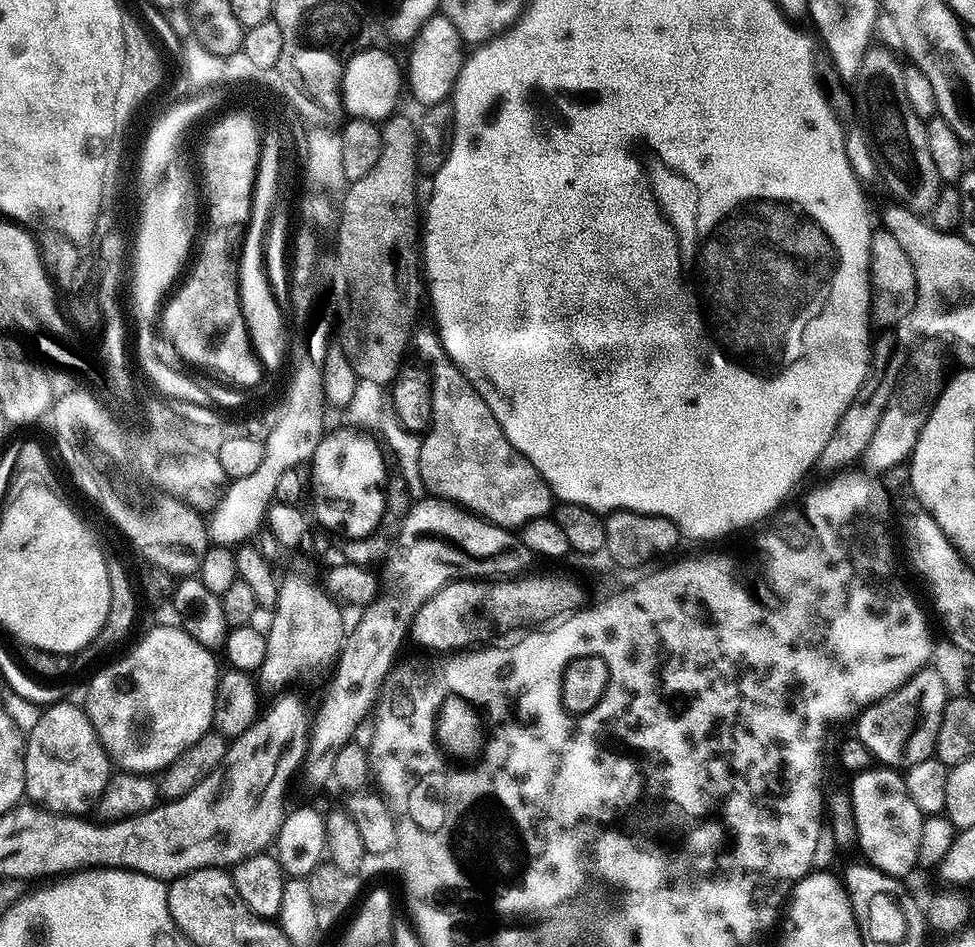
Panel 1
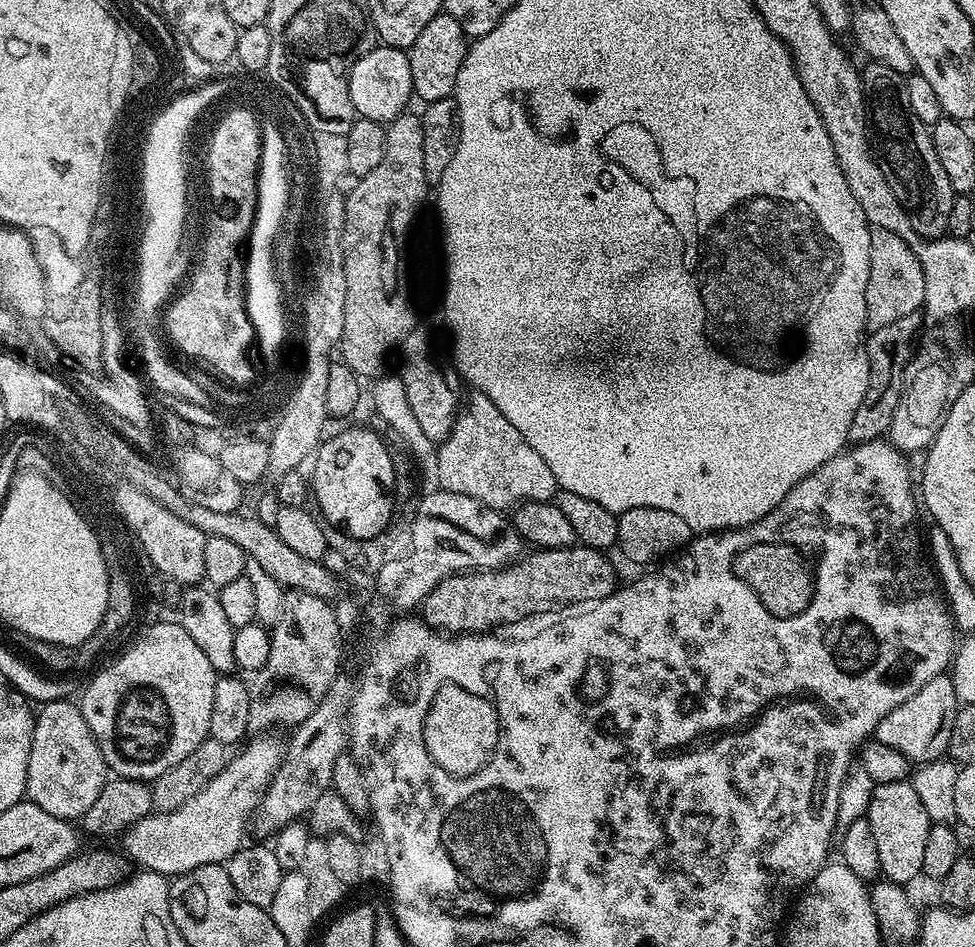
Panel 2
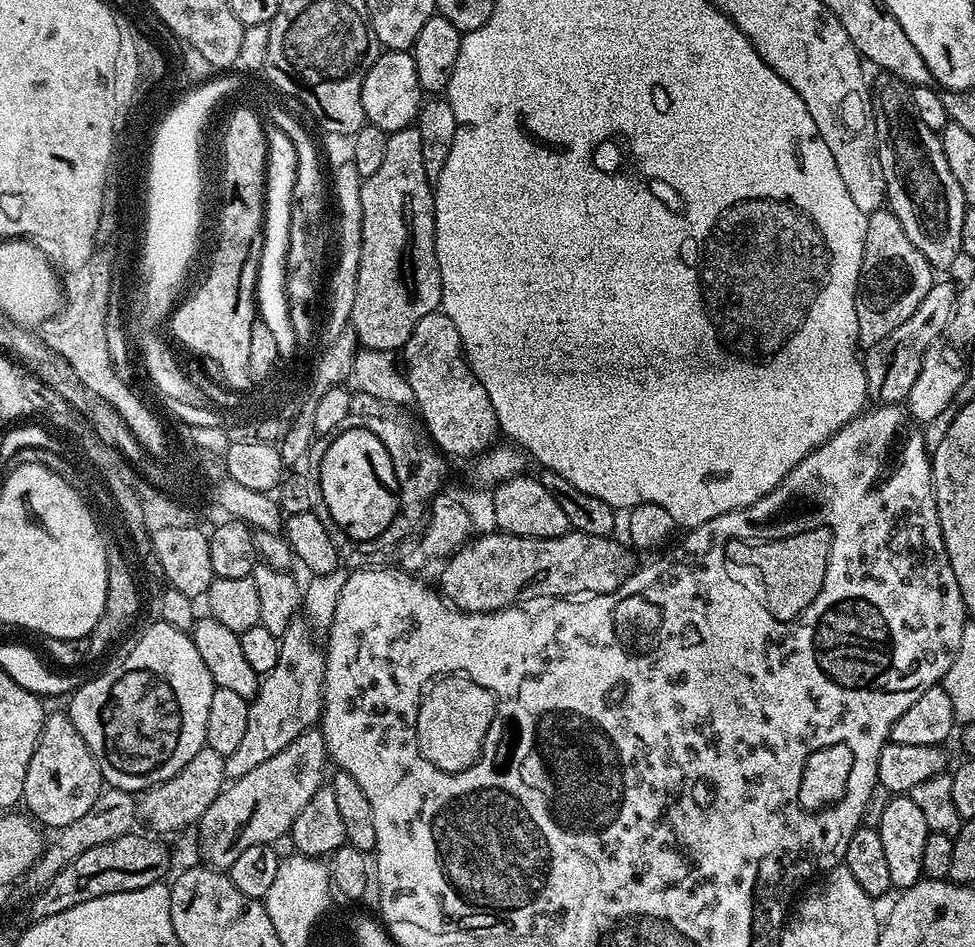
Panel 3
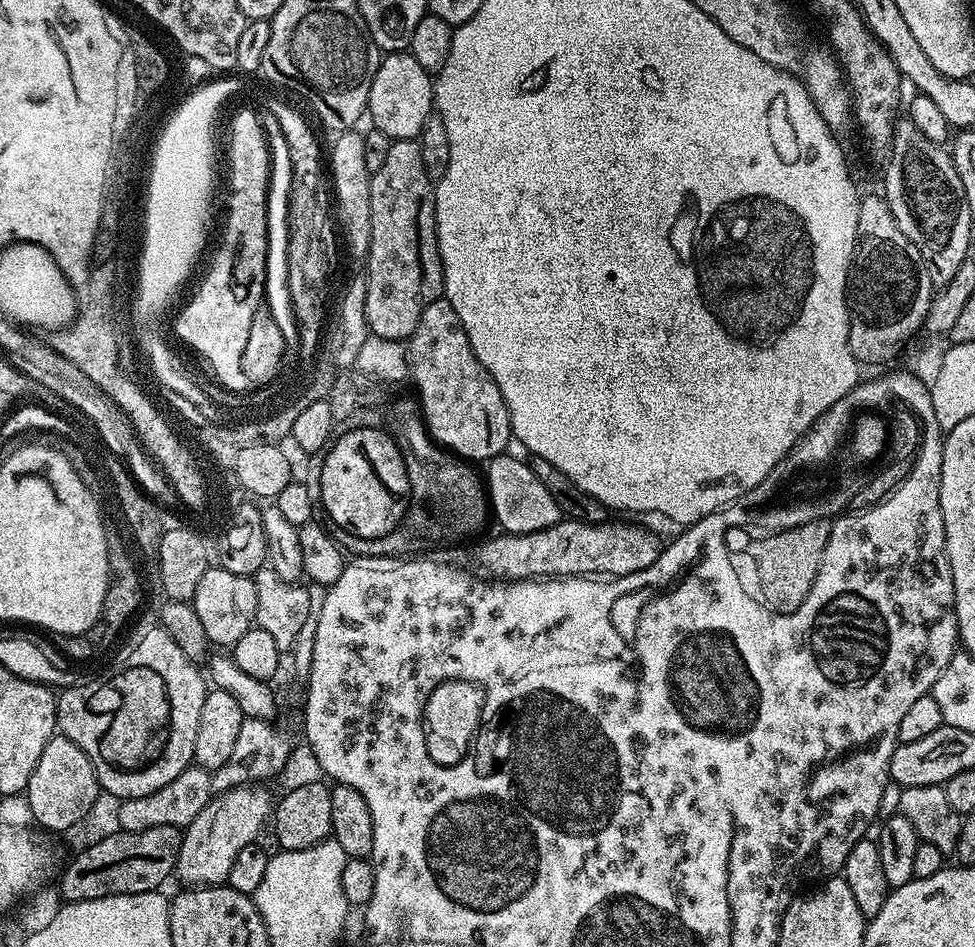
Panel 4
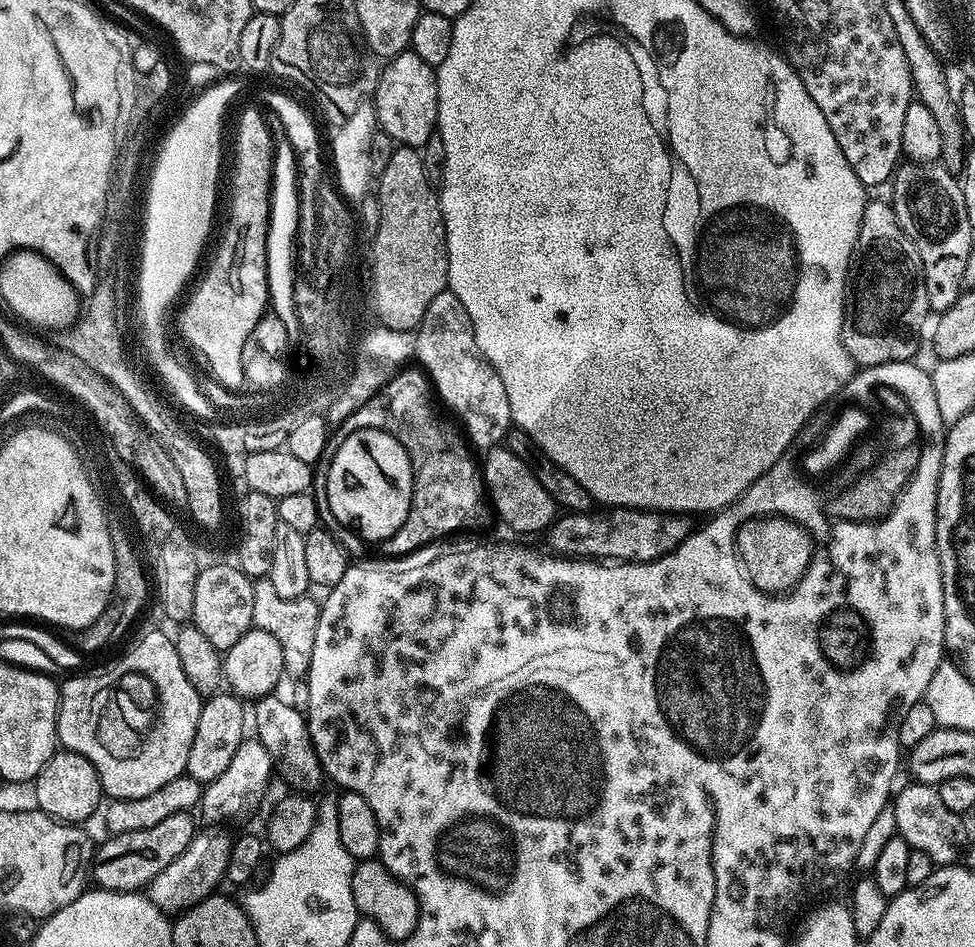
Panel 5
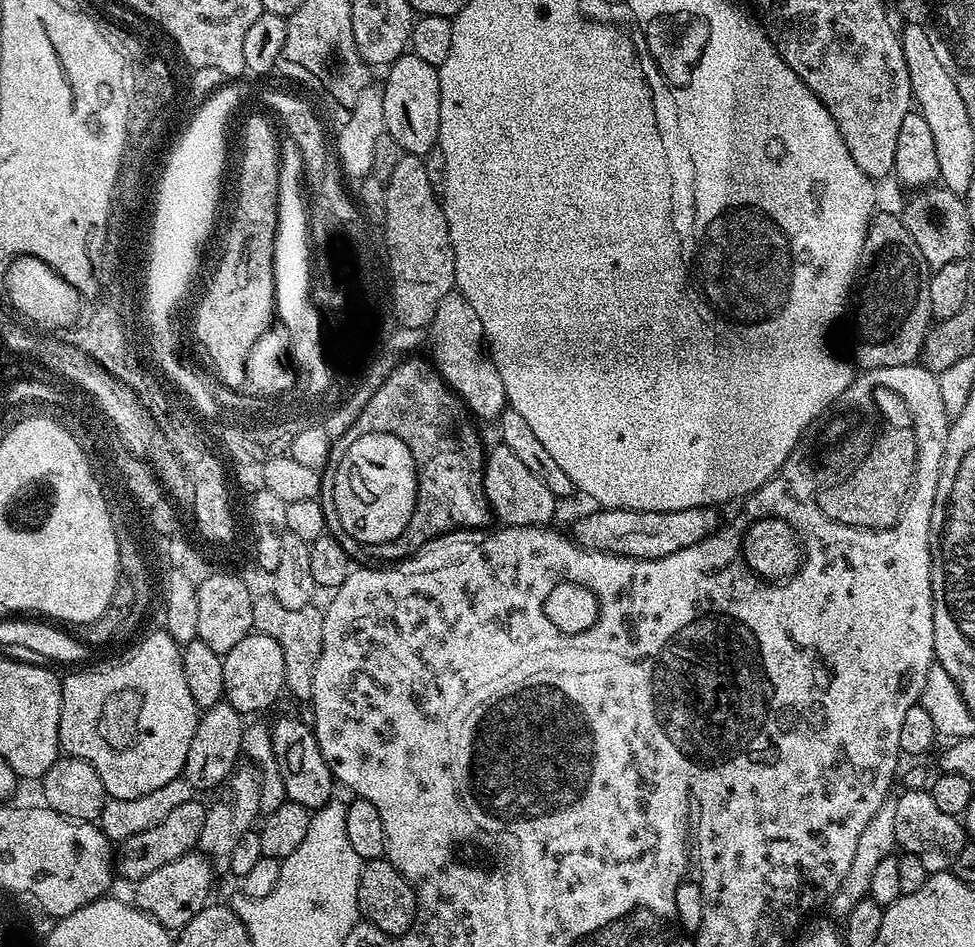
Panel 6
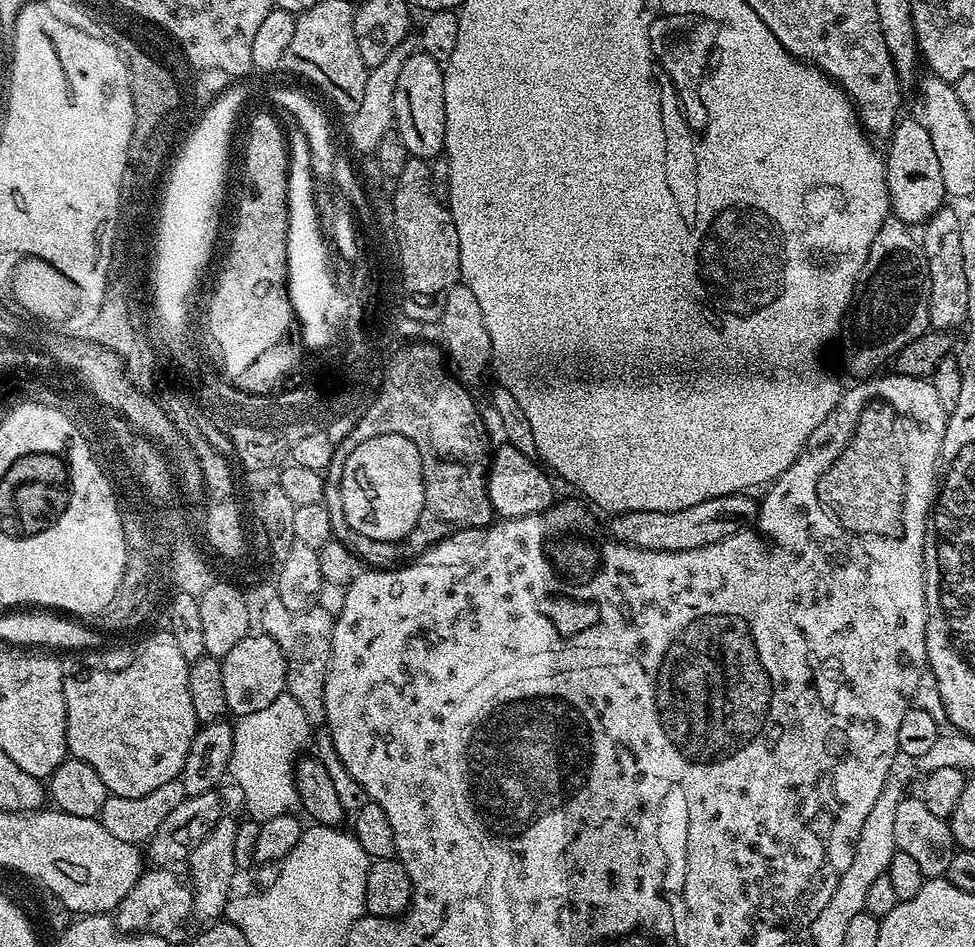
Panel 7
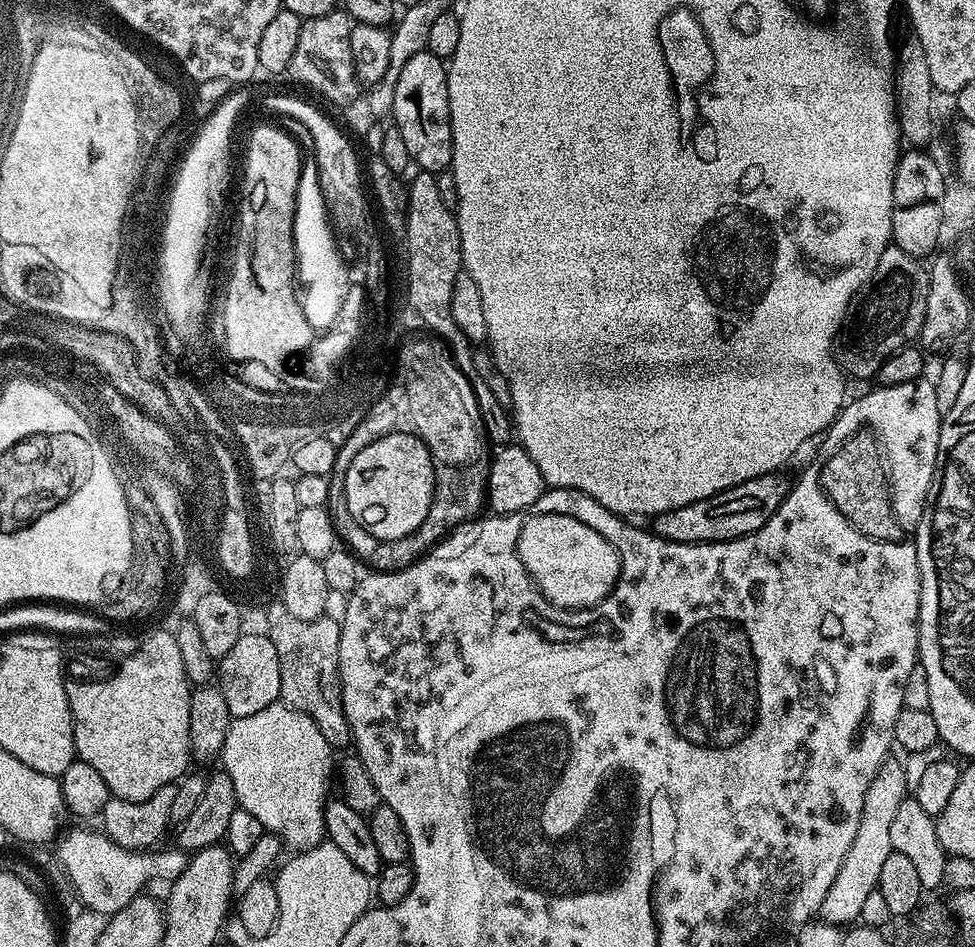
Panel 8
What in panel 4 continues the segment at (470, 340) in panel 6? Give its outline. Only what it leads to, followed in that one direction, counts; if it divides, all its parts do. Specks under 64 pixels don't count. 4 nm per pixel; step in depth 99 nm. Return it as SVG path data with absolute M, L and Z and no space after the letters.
M446 299L430 302L426 310L422 310L422 318L418 318L418 326L414 326L412 335L406 341L409 377L416 383L415 395L418 397L422 417L432 439L442 448L463 458L468 462L487 462L495 456L505 455L508 440L513 439L510 426L510 414L506 410L506 402L498 390L492 375L485 370L482 362L474 354L468 341L466 330L454 314L454 306Z

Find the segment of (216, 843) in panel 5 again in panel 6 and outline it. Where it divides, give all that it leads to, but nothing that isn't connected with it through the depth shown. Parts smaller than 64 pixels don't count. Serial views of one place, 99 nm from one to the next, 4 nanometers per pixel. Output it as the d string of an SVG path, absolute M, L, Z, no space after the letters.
M193 850L188 855L146 874L146 878L135 881L130 897L131 903L140 911L155 918L163 928L179 930L187 926L209 903L208 895L212 892L214 869L211 860L199 851Z

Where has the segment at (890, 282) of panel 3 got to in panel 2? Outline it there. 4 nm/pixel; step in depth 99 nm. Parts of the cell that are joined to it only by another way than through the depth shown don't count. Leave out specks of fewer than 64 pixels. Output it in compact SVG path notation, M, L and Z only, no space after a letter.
M890 230L877 231L870 242L870 278L866 282L868 324L878 329L898 322L898 318L906 318L906 314L920 312L925 290L923 268L910 246L906 246L898 234L890 234Z

